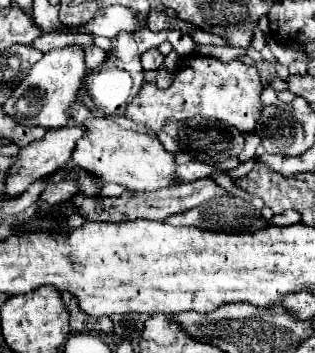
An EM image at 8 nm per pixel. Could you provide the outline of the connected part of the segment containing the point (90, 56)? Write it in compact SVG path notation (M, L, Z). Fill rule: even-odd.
M92 45L92 47L84 47L84 53L86 53L86 65L90 71L94 71L96 67L100 67L106 59L110 59L110 53Z

